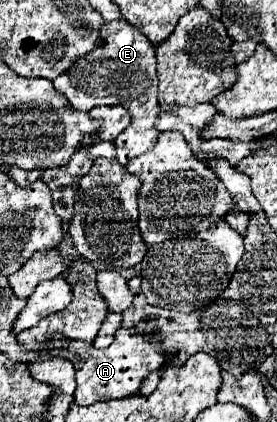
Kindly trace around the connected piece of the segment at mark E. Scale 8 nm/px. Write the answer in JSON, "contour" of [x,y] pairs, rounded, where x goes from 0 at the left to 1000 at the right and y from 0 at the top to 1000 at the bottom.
{"contour":[[[451,45],[365,59],[357,83],[372,97],[386,97],[386,116],[336,116],[329,126],[285,135],[264,159],[249,159],[191,192],[191,201],[249,235],[249,244],[278,263],[307,263],[314,254],[343,249],[444,249],[466,258],[466,310],[444,310],[415,334],[415,377],[437,391],[458,391],[458,382],[473,382],[480,372],[538,358],[538,348],[552,348],[552,334],[574,320],[574,310],[560,306],[560,282],[574,277],[560,111],[509,73],[451,55]]]}

